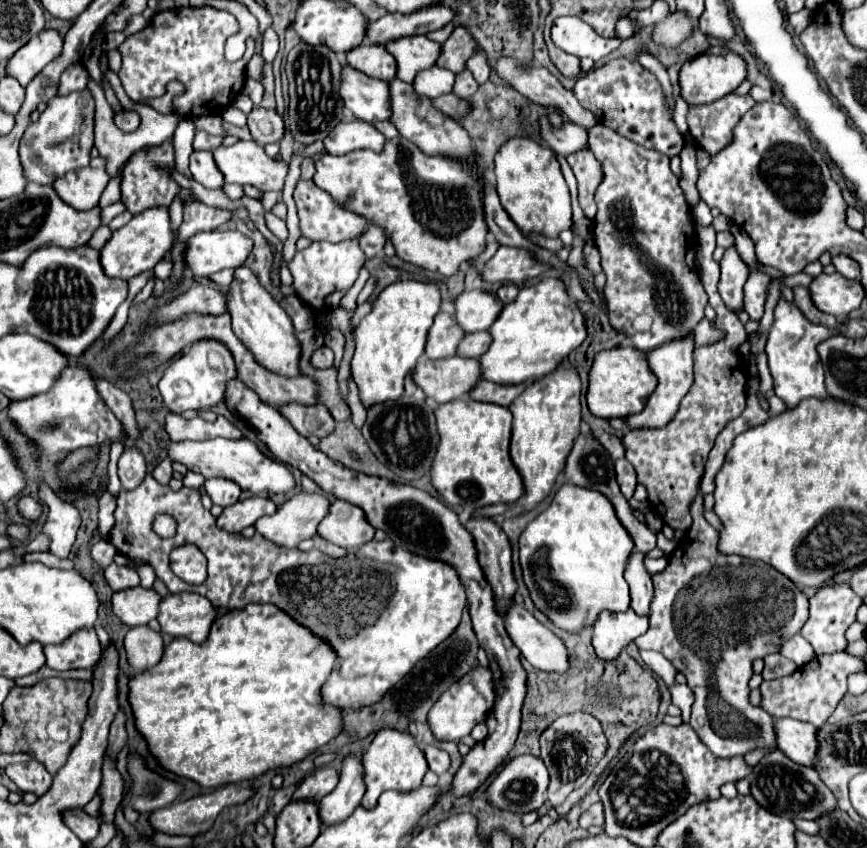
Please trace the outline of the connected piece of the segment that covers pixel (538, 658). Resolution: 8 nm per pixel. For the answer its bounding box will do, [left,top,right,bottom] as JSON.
[504,604,570,674]

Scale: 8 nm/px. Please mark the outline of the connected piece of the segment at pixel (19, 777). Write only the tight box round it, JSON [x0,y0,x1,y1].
[6,760,52,796]

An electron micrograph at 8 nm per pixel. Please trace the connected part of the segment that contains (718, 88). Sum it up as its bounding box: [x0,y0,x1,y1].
[680,48,746,106]

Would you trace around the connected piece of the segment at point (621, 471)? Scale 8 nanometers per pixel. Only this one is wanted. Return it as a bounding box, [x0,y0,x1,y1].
[614,458,636,498]

